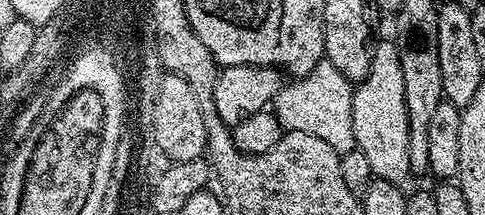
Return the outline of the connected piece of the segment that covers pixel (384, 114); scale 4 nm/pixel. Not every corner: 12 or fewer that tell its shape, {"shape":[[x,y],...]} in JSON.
{"shape":[[376,43],[351,103],[375,178],[411,174],[399,47]]}

